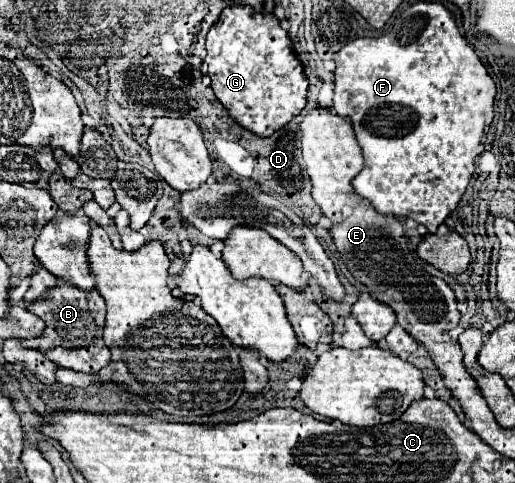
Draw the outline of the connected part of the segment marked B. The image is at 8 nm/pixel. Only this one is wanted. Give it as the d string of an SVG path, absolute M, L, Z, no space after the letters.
M58 281L56 289L48 291L48 301L38 301L32 305L32 313L44 319L46 329L40 341L22 341L22 345L40 349L50 361L58 367L82 371L82 373L96 373L110 361L110 349L102 341L106 305L100 293L92 293L92 297L84 297L80 289L72 289L68 281Z

